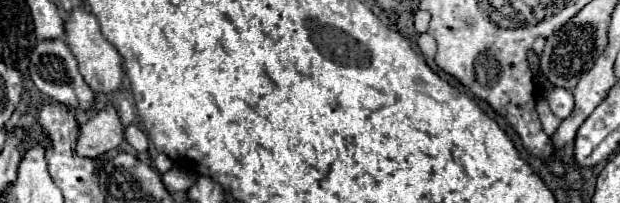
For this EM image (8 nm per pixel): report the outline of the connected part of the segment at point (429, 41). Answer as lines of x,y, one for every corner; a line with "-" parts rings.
422,33
418,39
418,47
424,57
434,57
436,55
436,39
430,33

